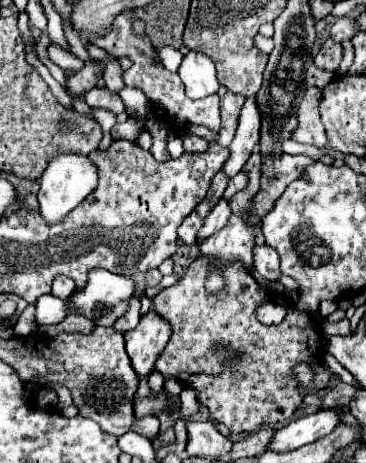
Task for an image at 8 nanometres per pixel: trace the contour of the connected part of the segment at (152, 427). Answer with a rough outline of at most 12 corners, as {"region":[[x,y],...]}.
{"region":[[156,416],[140,418],[132,424],[132,430],[154,438],[158,434]]}

